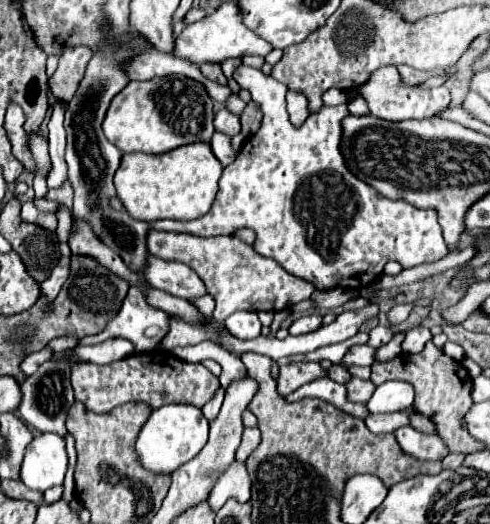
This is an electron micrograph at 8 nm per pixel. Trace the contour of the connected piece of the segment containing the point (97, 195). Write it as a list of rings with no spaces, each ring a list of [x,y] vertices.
[[[92,55],[90,67],[86,67],[86,75],[78,85],[78,91],[74,99],[68,103],[68,111],[66,111],[66,121],[64,121],[64,127],[68,131],[66,163],[68,163],[68,181],[74,189],[72,213],[84,223],[88,223],[94,235],[104,245],[114,249],[132,271],[138,271],[138,263],[142,263],[142,255],[148,255],[146,233],[150,225],[130,217],[128,213],[110,207],[110,199],[116,197],[112,177],[120,167],[120,159],[124,153],[114,143],[110,143],[102,131],[102,121],[110,107],[110,101],[126,87],[126,83],[128,79],[122,75],[122,71],[118,71],[118,67],[110,67],[110,63],[102,59],[102,55]]]

